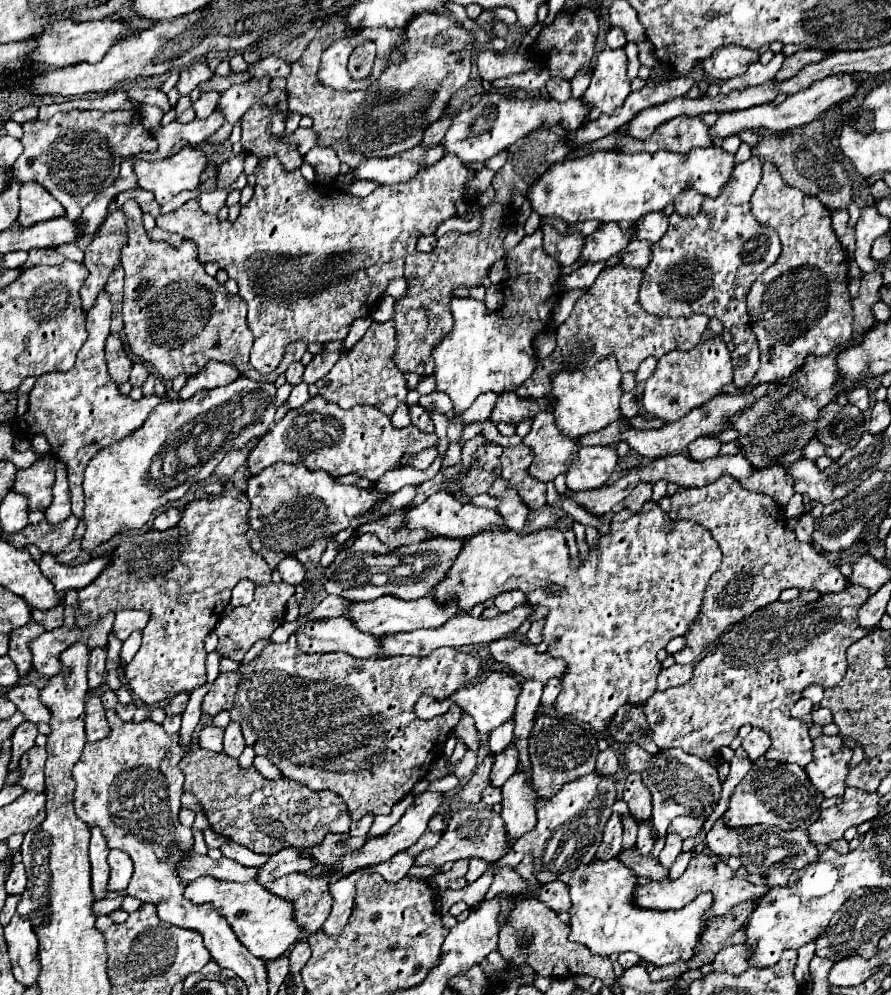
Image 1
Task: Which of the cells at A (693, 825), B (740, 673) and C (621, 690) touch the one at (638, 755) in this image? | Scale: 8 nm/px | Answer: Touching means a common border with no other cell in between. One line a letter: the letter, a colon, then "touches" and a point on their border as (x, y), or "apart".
A: touches (684, 815)
B: touches (686, 752)
C: apart

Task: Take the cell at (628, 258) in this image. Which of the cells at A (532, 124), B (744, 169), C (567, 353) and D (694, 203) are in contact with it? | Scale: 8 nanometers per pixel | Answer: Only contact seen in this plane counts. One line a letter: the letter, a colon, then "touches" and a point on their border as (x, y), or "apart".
A: apart
B: touches (651, 256)
C: touches (632, 266)
D: apart

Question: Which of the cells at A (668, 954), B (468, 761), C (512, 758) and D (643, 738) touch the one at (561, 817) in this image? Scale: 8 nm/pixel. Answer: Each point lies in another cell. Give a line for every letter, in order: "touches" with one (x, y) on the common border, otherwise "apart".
A: touches (576, 869)
B: apart
C: apart
D: apart

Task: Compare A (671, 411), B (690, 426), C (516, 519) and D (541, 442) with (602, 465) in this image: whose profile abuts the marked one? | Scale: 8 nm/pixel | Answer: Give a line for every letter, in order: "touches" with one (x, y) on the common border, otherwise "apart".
A: apart
B: touches (597, 445)
C: apart
D: touches (571, 460)

